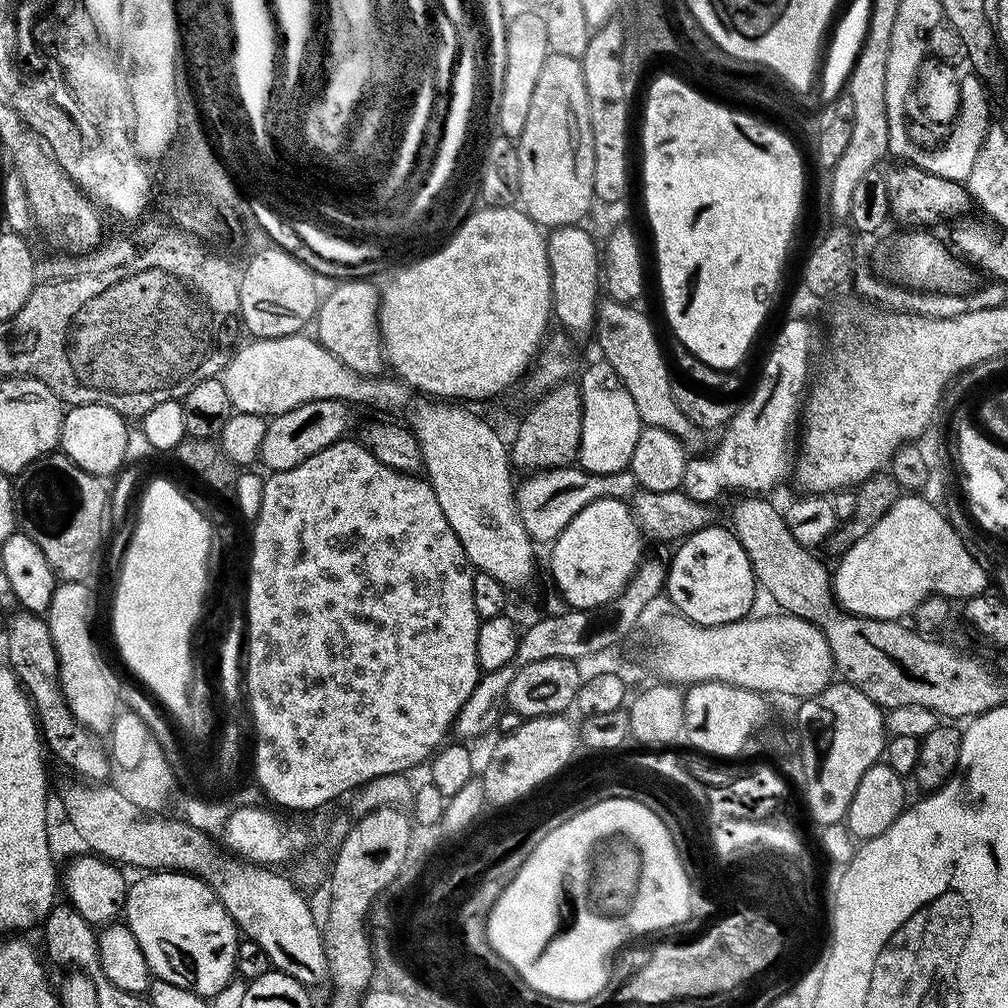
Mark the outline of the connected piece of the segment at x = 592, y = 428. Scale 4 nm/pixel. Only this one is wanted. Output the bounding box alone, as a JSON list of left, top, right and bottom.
[578,359,641,476]

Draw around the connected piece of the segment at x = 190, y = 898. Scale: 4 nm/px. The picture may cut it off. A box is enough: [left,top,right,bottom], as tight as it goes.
[123,870,242,998]

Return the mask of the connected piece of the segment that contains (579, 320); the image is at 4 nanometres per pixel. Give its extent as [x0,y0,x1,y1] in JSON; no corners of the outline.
[547,224,602,333]

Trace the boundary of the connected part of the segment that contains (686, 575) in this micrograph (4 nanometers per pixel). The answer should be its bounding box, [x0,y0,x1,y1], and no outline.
[666,527,758,626]

